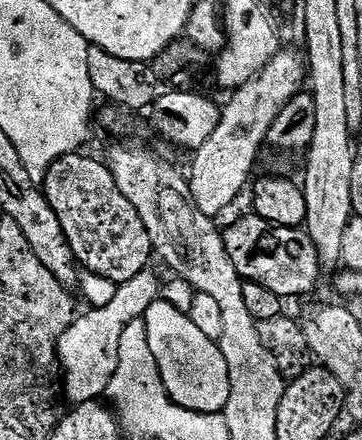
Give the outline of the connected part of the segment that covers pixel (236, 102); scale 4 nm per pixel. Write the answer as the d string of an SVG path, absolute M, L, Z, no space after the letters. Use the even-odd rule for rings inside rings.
M283 47L273 55L273 59L269 59L269 63L265 63L265 67L252 81L230 94L231 102L222 106L213 135L209 135L209 139L205 139L205 143L194 150L192 157L195 158L191 161L191 194L206 217L218 218L218 213L225 212L242 193L244 196L252 180L255 160L267 145L273 119L277 119L285 103L292 101L304 88L306 75L304 54L294 48Z

